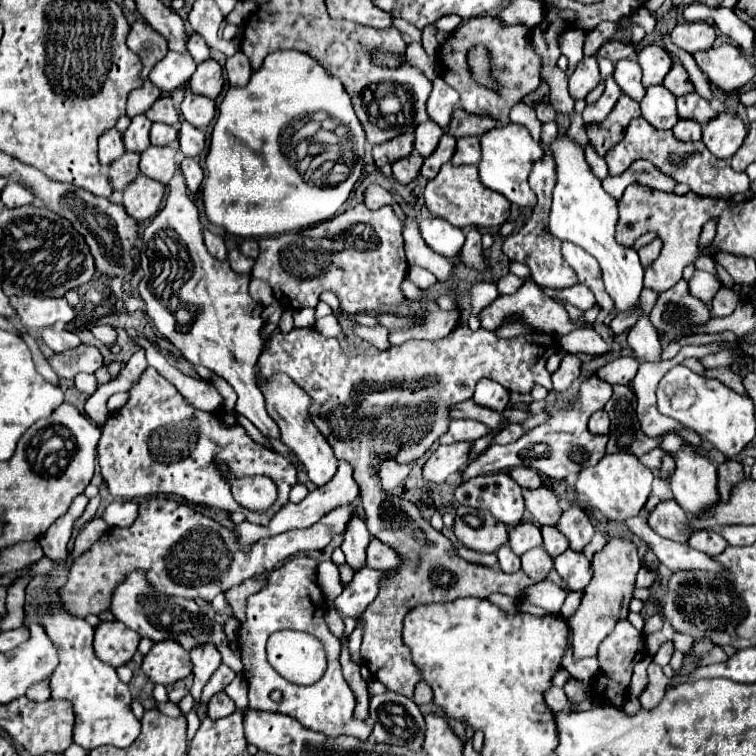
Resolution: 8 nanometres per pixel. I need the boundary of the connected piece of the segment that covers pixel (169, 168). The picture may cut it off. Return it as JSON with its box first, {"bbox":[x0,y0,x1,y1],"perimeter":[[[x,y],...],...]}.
{"bbox":[139,145,179,185],"perimeter":[[[151,145],[151,147],[147,147],[141,153],[141,165],[139,167],[141,167],[143,175],[167,185],[179,169],[177,147],[173,147],[173,145],[167,145],[167,147]]]}

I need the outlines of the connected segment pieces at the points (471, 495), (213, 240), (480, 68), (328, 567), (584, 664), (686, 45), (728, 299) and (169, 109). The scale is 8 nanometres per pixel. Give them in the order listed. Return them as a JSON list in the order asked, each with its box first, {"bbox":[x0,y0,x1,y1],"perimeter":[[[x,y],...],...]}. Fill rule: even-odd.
[{"bbox":[455,473,525,527],"perimeter":[[[507,473],[473,477],[457,487],[455,499],[467,507],[489,509],[507,527],[517,525],[525,513],[521,487]]]},{"bbox":[203,231,227,259],"perimeter":[[[203,231],[203,237],[205,237],[205,245],[207,245],[207,249],[209,249],[209,253],[213,255],[213,257],[217,257],[217,259],[227,259],[227,247],[225,247],[225,241],[223,241],[223,237],[219,237],[219,235],[213,235],[211,231]]]},{"bbox":[469,47,497,87],"perimeter":[[[477,47],[469,53],[469,65],[473,67],[473,79],[483,87],[497,87],[495,79],[489,75],[489,57],[483,47]]]},{"bbox":[317,561,343,601],"perimeter":[[[321,561],[317,569],[317,585],[321,587],[323,595],[333,601],[337,595],[341,595],[343,585],[339,581],[339,569],[333,561]]]},{"bbox":[563,641,599,683],"perimeter":[[[571,641],[567,643],[567,651],[563,655],[563,667],[577,679],[583,683],[593,683],[593,679],[599,673],[599,665],[597,665],[597,657],[587,657],[587,659],[573,659],[573,647]]]},{"bbox":[671,21,715,53],"perimeter":[[[697,21],[697,23],[677,23],[675,29],[671,31],[671,41],[677,47],[685,49],[687,53],[695,53],[695,51],[713,47],[715,29],[709,23],[705,23],[705,21]]]},{"bbox":[713,287,739,317],"perimeter":[[[721,287],[717,291],[717,295],[713,297],[713,315],[715,317],[725,317],[725,315],[731,315],[735,311],[735,305],[739,303],[739,297],[727,289],[727,287]]]},{"bbox":[145,95,181,125],"perimeter":[[[163,95],[159,97],[151,107],[149,111],[145,113],[151,121],[159,121],[159,123],[167,123],[167,125],[177,125],[181,121],[181,115],[179,111],[175,109],[173,105],[173,99],[169,95]]]}]

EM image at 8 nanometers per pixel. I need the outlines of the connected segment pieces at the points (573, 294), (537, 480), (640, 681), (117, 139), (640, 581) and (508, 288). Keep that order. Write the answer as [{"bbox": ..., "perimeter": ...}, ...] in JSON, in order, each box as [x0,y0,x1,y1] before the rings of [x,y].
[{"bbox":[541,285,595,309],"perimeter":[[[573,285],[569,289],[551,289],[551,287],[541,287],[547,297],[551,297],[557,303],[569,303],[575,305],[577,309],[591,309],[595,307],[595,295],[585,287],[585,285]]]},{"bbox":[509,467,543,489],"perimeter":[[[515,467],[509,471],[509,475],[521,485],[521,487],[527,487],[527,489],[537,489],[543,485],[541,481],[541,475],[537,471],[533,471],[531,467]]]},{"bbox":[629,655,649,697],"perimeter":[[[649,655],[643,659],[643,661],[639,661],[637,665],[635,665],[635,671],[633,671],[633,679],[631,679],[631,685],[629,685],[629,695],[631,697],[639,697],[641,693],[643,693],[643,689],[647,687],[647,683],[649,683],[649,679],[647,679],[647,663],[649,663]]]},{"bbox":[99,127,125,167],"perimeter":[[[113,127],[105,131],[99,139],[99,161],[103,167],[109,167],[115,159],[119,159],[125,153],[123,135]]]},{"bbox":[635,569,657,589],"perimeter":[[[641,569],[641,571],[639,571],[639,575],[637,575],[637,579],[635,579],[635,589],[641,589],[641,587],[651,587],[655,581],[657,581],[657,577],[655,577],[651,571]]]},{"bbox":[497,273,529,295],"perimeter":[[[513,273],[503,275],[503,277],[497,281],[499,295],[511,295],[511,293],[515,293],[525,281],[529,281],[529,277],[517,277],[517,275],[513,275]]]}]

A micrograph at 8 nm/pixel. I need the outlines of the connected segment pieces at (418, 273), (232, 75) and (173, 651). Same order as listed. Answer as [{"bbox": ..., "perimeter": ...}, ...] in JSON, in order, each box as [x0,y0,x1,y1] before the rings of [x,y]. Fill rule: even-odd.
[{"bbox":[407,267,437,289],"perimeter":[[[409,267],[407,279],[413,281],[421,289],[429,289],[429,287],[433,287],[437,283],[437,279],[431,273],[427,273],[423,267]]]},{"bbox":[225,53,253,87],"perimeter":[[[235,53],[233,57],[229,57],[227,63],[225,63],[225,71],[227,71],[229,83],[239,85],[239,87],[243,87],[253,73],[251,65],[249,65],[249,59],[243,53]]]},{"bbox":[143,641,193,685],"perimeter":[[[161,641],[151,647],[143,659],[143,671],[153,683],[173,685],[193,671],[189,653],[173,641]]]}]

